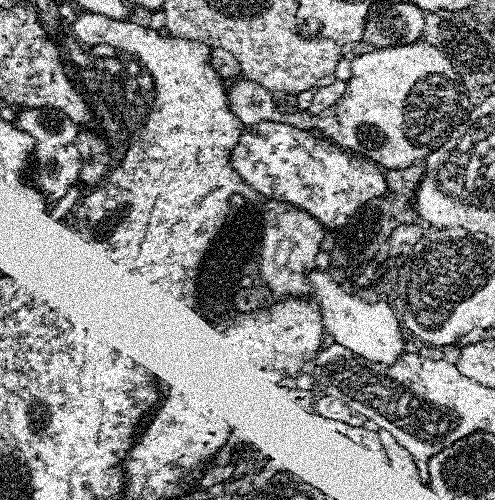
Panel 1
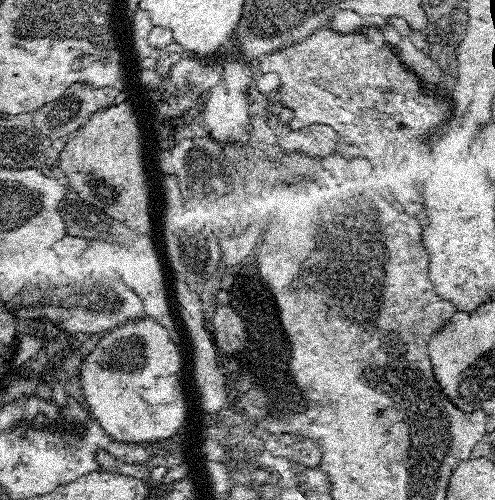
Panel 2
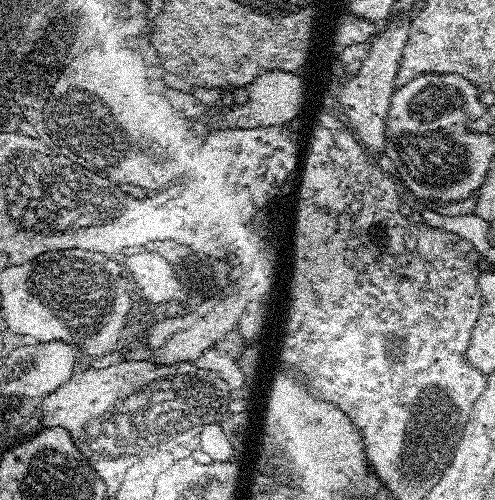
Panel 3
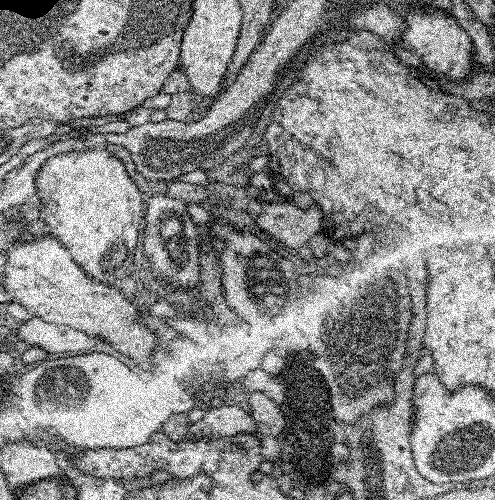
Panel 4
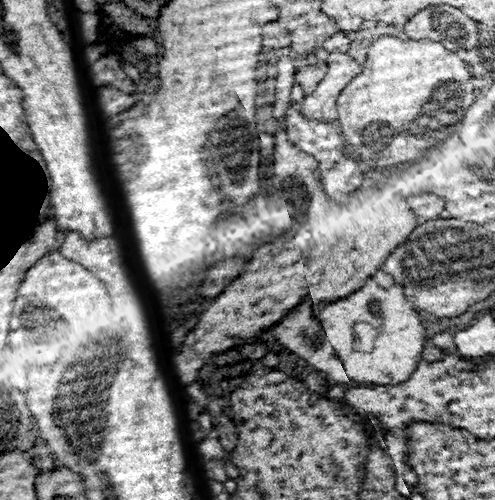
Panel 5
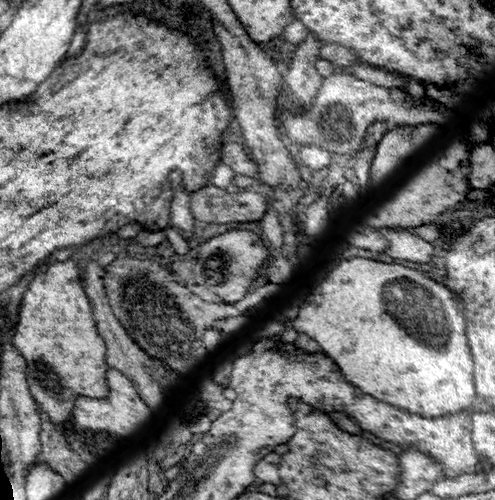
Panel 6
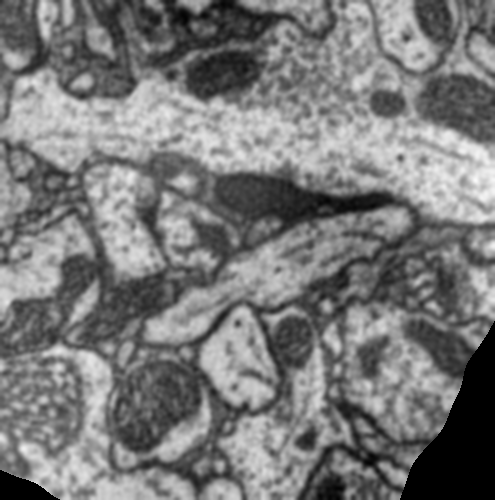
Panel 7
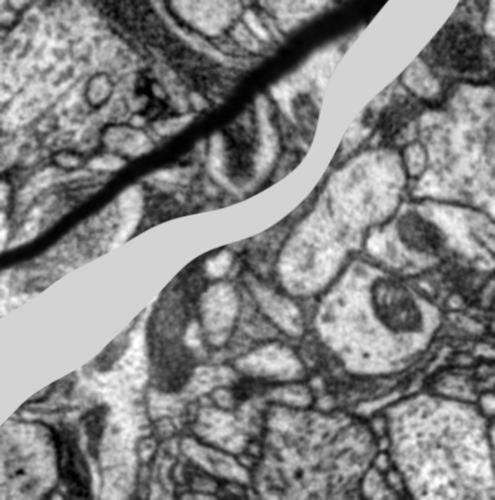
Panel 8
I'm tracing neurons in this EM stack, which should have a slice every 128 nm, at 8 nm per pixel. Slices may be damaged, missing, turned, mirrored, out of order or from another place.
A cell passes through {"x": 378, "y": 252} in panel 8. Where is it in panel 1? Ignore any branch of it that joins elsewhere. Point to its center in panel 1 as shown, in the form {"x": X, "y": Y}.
{"x": 448, "y": 285}

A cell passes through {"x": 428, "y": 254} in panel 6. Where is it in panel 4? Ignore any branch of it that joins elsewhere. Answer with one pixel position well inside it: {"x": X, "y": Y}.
{"x": 33, "y": 354}

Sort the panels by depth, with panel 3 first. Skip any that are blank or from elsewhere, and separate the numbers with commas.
3, 1, 7, 5, 2, 8, 4, 6

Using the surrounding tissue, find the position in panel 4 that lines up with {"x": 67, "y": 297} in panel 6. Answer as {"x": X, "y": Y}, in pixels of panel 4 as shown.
{"x": 445, "y": 293}

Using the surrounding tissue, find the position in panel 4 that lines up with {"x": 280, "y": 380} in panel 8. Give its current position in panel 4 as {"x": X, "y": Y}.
{"x": 206, "y": 447}

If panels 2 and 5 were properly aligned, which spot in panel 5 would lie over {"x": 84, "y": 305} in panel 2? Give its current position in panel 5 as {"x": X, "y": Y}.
{"x": 437, "y": 273}

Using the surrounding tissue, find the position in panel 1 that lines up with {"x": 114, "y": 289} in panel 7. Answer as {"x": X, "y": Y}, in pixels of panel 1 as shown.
{"x": 373, "y": 182}

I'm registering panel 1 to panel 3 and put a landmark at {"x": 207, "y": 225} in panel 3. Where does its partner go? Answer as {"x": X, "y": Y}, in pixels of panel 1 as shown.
{"x": 345, "y": 196}

